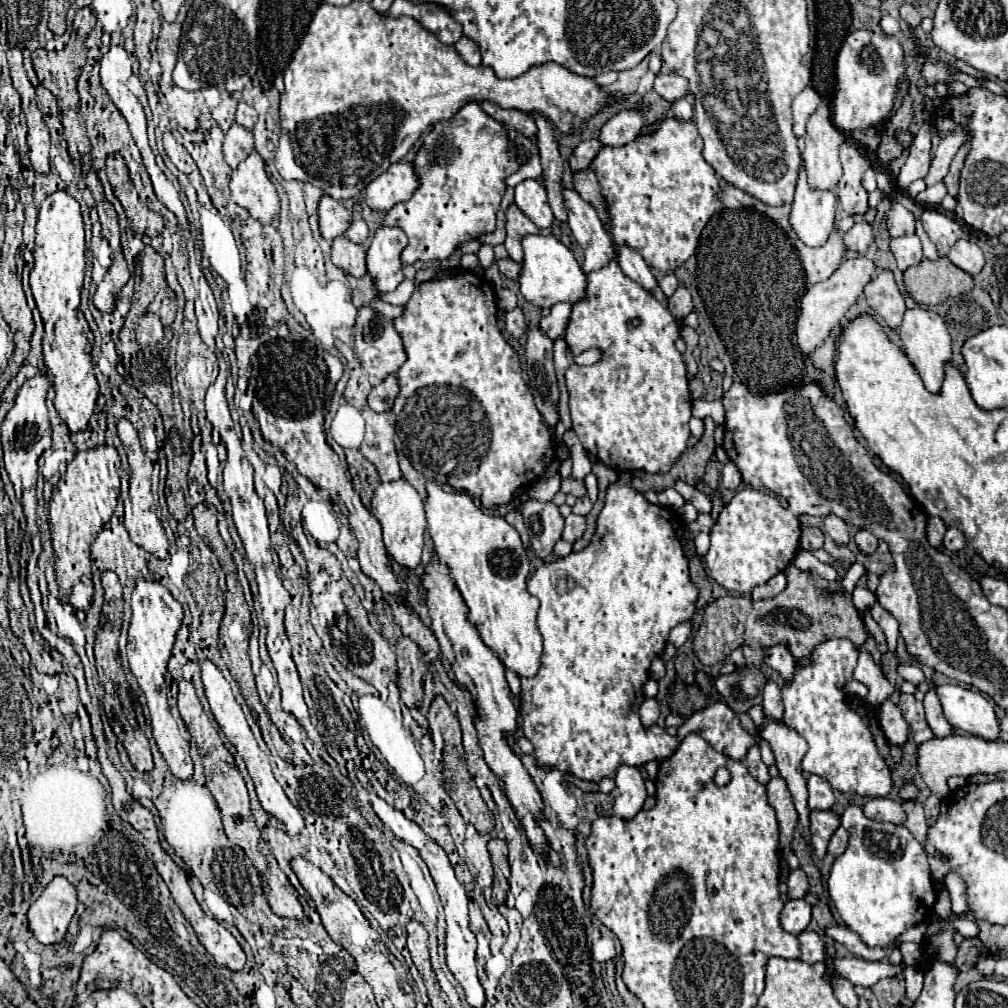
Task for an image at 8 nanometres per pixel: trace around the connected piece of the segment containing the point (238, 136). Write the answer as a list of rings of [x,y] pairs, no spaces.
[[[232,124],[224,134],[224,160],[230,168],[236,168],[254,150],[254,138],[240,124]]]

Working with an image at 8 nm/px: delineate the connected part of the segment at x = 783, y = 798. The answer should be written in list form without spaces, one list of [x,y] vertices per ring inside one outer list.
[[[772,778],[766,784],[766,792],[768,792],[768,802],[776,810],[776,816],[778,816],[778,824],[780,824],[780,848],[782,848],[782,856],[786,856],[790,852],[792,832],[794,832],[798,814],[794,810],[788,786],[786,786],[786,782],[782,778]]]

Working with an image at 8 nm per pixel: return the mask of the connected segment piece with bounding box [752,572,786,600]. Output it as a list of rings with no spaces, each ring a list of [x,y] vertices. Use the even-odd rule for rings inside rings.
[[[780,572],[780,574],[776,574],[774,578],[770,578],[766,584],[756,586],[756,588],[752,590],[752,598],[754,598],[754,600],[774,598],[774,596],[780,594],[784,588],[786,588],[786,576]]]

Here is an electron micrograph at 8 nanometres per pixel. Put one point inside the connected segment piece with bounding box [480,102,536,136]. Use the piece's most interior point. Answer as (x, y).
(520, 121)

